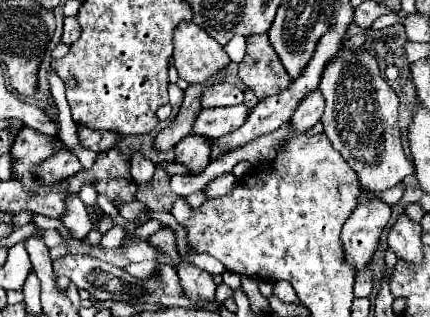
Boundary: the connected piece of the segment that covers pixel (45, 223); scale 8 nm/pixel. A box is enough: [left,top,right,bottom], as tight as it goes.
[34,214,73,239]

